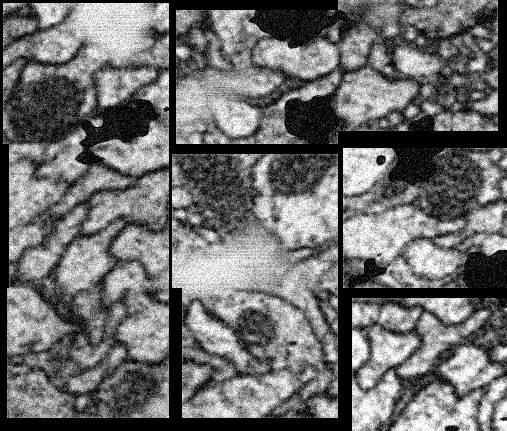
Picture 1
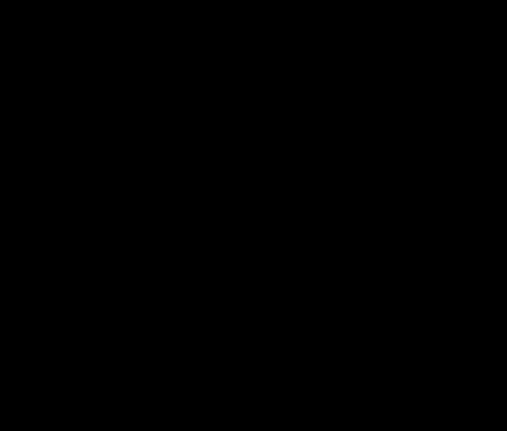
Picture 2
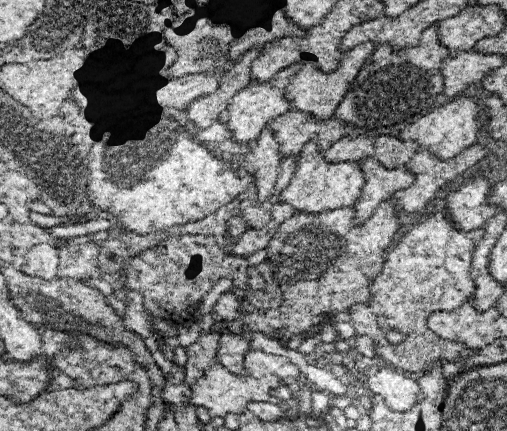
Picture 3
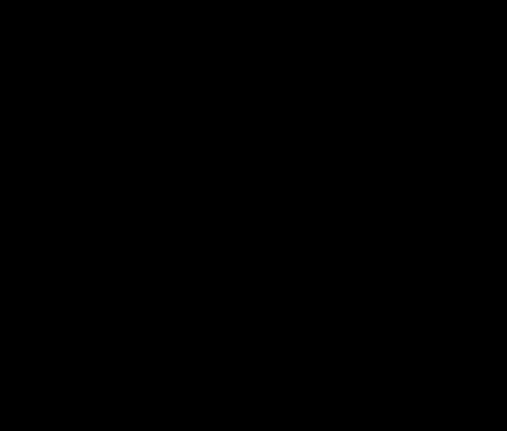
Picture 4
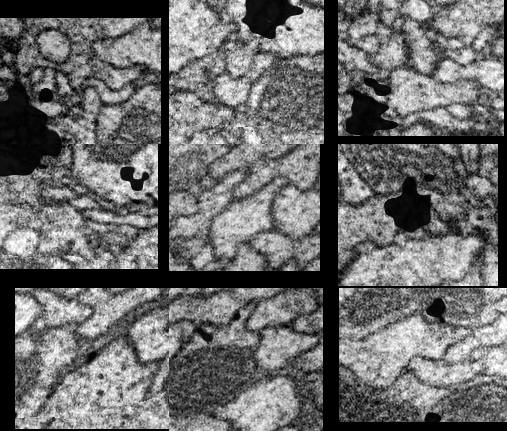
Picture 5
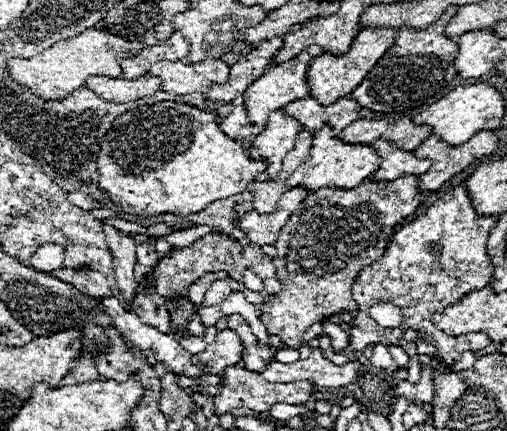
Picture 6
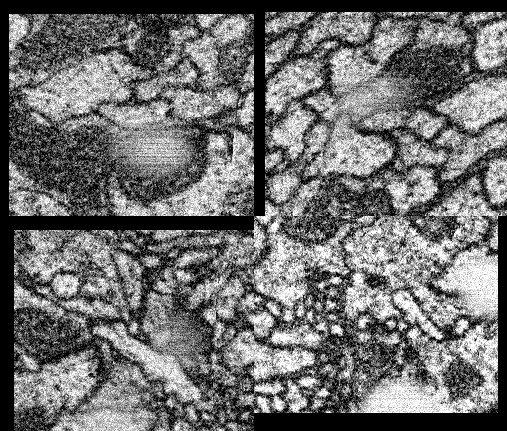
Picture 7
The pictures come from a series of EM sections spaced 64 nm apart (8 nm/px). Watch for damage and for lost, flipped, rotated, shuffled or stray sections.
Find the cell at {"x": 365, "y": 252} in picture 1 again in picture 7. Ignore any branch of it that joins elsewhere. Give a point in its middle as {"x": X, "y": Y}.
{"x": 104, "y": 78}

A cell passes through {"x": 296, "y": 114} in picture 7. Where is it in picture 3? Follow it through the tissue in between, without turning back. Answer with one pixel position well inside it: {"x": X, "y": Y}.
{"x": 263, "y": 161}

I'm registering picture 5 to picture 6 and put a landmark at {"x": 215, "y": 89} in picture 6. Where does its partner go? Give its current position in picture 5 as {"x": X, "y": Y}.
{"x": 185, "y": 218}

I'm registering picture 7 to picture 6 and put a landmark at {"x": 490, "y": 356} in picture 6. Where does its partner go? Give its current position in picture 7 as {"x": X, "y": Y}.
{"x": 482, "y": 321}

